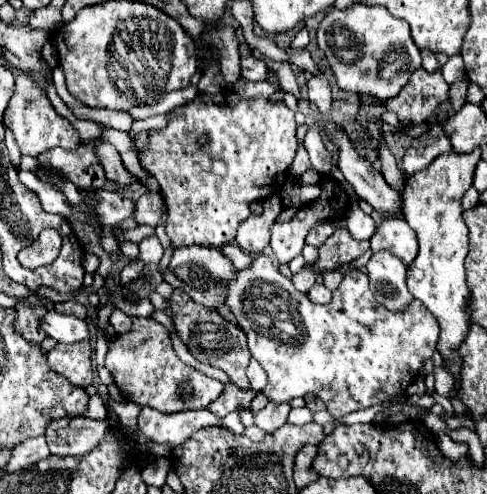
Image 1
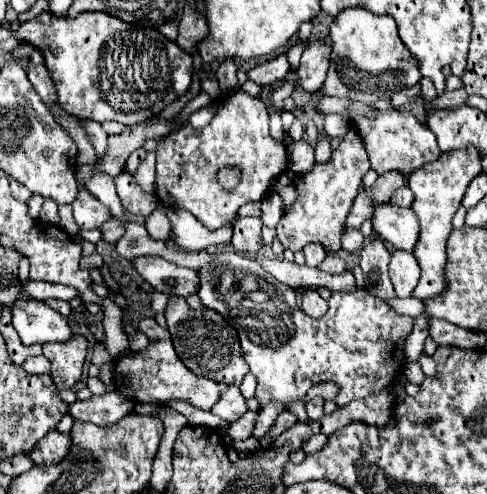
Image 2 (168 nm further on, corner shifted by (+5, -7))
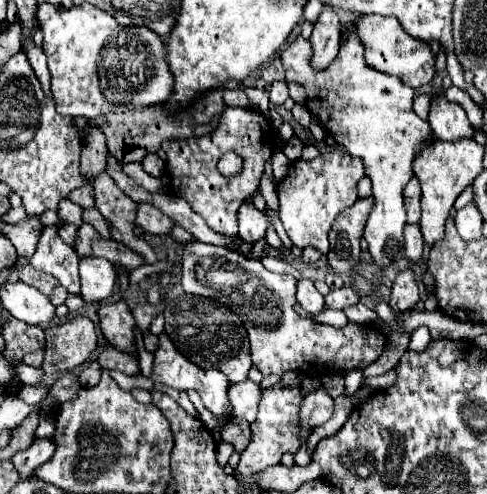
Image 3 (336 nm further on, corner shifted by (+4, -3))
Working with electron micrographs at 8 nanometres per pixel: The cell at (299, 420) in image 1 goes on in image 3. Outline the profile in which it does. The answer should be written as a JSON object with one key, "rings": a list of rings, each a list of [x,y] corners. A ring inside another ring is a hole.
{"rings":[[[221,440],[221,442],[219,442],[219,446],[217,446],[217,460],[219,460],[219,464],[227,464],[229,456],[231,456],[233,452],[235,452],[233,444],[229,444],[229,442]]]}

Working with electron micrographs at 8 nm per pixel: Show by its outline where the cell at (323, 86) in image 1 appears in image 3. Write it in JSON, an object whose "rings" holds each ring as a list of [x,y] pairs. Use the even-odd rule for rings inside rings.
{"rings":[[[323,8],[319,20],[313,26],[311,34],[311,68],[323,70],[327,68],[339,54],[339,42],[341,42],[341,24],[333,8]]]}

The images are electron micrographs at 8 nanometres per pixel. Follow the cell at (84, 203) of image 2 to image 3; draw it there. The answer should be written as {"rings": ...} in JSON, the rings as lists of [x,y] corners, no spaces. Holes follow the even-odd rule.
{"rings":[[[63,200],[63,204],[59,206],[59,220],[61,222],[67,222],[67,224],[75,224],[75,226],[81,226],[83,224],[83,208],[71,200]]]}

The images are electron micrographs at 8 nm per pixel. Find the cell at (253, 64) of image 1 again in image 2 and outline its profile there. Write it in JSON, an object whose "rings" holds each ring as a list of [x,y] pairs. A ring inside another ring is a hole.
{"rings":[[[280,54],[280,56],[276,56],[276,58],[272,58],[272,60],[268,60],[268,62],[260,64],[260,66],[256,66],[256,68],[252,68],[252,70],[248,72],[248,78],[250,78],[252,82],[260,84],[260,86],[270,86],[270,84],[274,84],[276,80],[282,80],[282,78],[288,74],[288,68],[290,68],[290,64],[288,64],[286,54]]]}

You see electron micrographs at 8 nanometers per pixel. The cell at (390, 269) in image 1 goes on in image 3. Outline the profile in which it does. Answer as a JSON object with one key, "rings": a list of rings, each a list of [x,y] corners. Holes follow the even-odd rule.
{"rings":[[[345,30],[341,36],[339,56],[323,72],[315,72],[309,66],[311,44],[303,36],[297,36],[283,52],[285,80],[303,84],[307,90],[305,106],[313,116],[321,120],[325,130],[341,144],[351,156],[359,156],[365,164],[365,174],[373,182],[375,208],[365,226],[365,240],[369,244],[369,254],[373,262],[385,270],[395,262],[399,242],[403,242],[403,226],[407,222],[403,208],[403,186],[413,178],[413,160],[419,144],[433,138],[433,130],[427,120],[419,118],[413,110],[413,88],[367,68],[363,60],[363,44],[359,38]]]}

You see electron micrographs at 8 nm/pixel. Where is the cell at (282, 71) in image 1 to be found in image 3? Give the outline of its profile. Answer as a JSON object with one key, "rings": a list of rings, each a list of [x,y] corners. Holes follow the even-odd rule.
{"rings":[[[294,135],[290,139],[286,147],[284,147],[283,153],[287,156],[287,158],[289,158],[289,160],[293,162],[301,158],[302,148],[303,148],[303,142],[297,136]]]}

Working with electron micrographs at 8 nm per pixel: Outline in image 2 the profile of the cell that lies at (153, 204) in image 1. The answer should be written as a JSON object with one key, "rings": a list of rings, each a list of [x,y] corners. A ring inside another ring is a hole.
{"rings":[[[106,220],[106,224],[102,224],[100,228],[100,234],[102,234],[102,240],[108,242],[108,244],[116,244],[122,236],[122,222],[120,220]]]}

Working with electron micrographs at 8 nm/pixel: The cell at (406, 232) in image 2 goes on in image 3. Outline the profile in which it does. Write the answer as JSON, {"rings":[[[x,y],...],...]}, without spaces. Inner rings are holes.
{"rings":[[[407,224],[405,226],[405,256],[413,262],[417,262],[423,254],[423,236],[419,224]]]}

